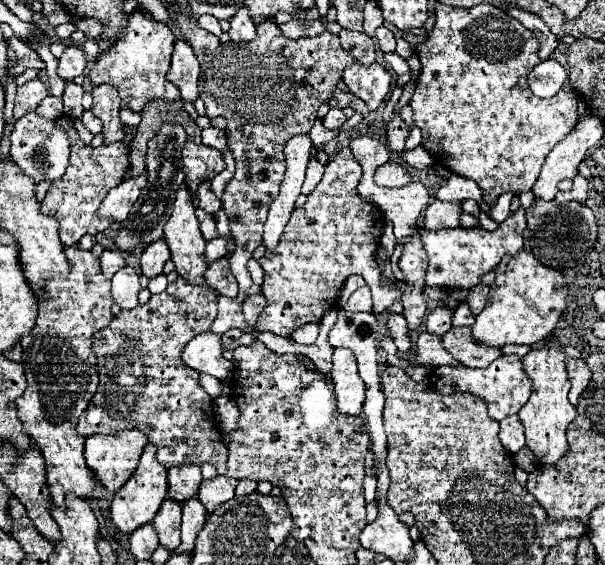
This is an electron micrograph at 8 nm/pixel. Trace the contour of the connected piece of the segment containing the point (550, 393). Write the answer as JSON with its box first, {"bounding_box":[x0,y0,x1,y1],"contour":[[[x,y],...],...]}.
{"bounding_box":[519,334,577,464],"contour":[[[551,334],[549,342],[525,356],[525,372],[533,380],[533,392],[529,402],[519,410],[519,420],[525,426],[527,436],[527,448],[537,456],[541,464],[555,464],[565,452],[567,452],[567,438],[565,432],[569,424],[575,420],[577,412],[575,406],[567,400],[569,394],[569,380],[567,380],[567,366],[565,366],[565,354],[559,340]]]}

